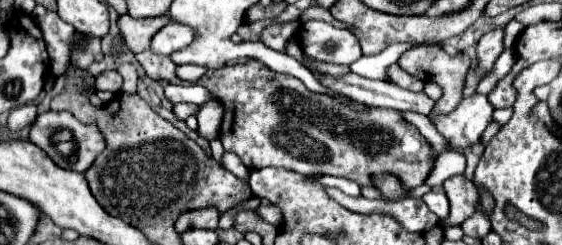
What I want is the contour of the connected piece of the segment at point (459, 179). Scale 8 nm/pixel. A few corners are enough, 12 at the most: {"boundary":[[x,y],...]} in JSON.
{"boundary":[[465,176],[443,182],[451,210],[443,226],[477,212],[477,188]]}

